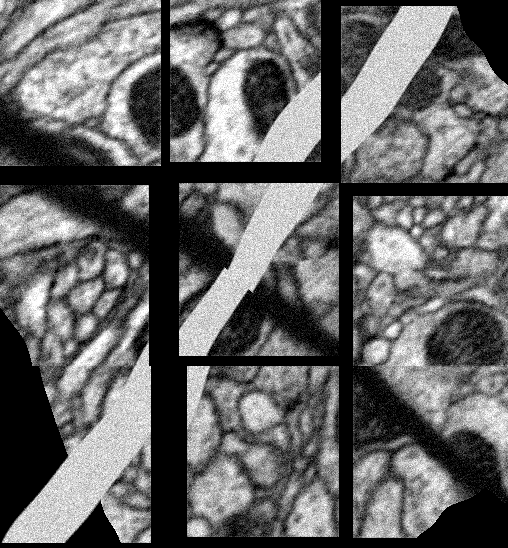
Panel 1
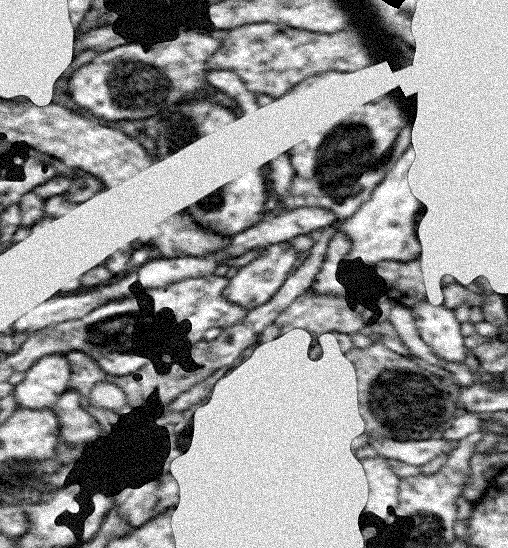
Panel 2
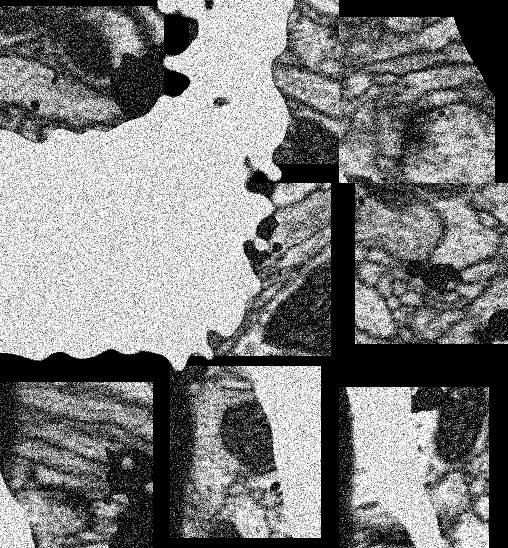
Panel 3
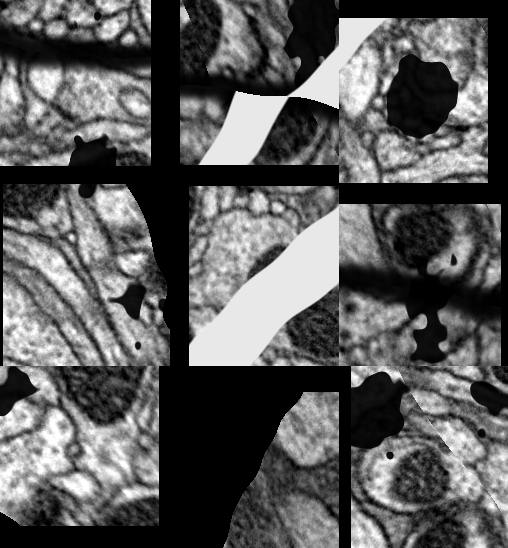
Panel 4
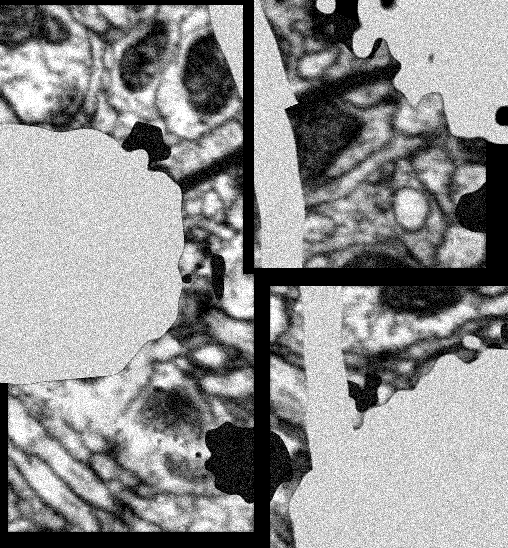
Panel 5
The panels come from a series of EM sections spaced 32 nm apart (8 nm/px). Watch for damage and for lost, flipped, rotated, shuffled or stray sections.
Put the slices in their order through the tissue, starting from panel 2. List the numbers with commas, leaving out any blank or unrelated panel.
2, 3, 1, 4, 5

